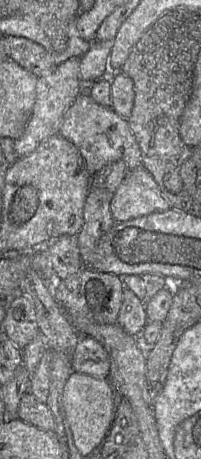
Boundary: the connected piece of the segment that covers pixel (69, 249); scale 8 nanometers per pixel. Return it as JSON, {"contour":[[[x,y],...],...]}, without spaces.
{"contour":[[[61,236],[48,243],[48,254],[58,280],[69,277],[83,266],[75,236]]]}

